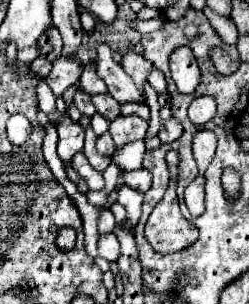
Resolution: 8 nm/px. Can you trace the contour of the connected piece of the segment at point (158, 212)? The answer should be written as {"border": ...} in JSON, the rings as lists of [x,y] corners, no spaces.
{"border":[[[170,151],[166,155],[166,163],[170,171],[170,185],[150,214],[144,229],[148,243],[158,253],[182,251],[198,241],[198,227],[184,219],[176,196],[178,153]]]}

